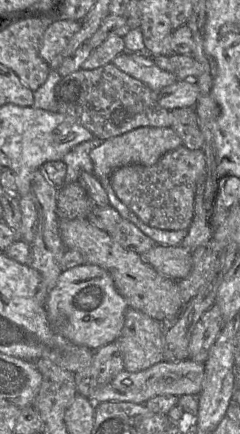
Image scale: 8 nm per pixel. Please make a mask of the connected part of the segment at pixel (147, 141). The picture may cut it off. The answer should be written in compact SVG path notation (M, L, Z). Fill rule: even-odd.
M138 127L134 130L112 137L103 141L99 146L91 150L89 156L93 163L93 174L96 178L110 177L112 172L129 164L151 166L162 155L174 150L183 144L182 139L169 127Z

